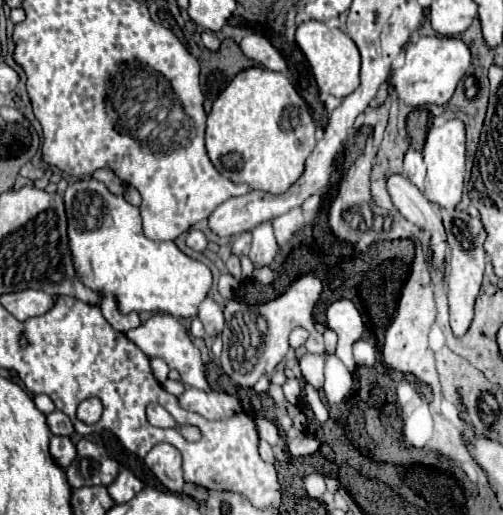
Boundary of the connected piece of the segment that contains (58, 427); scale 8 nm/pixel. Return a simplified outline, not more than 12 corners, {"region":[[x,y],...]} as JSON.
{"region":[[61,411],[47,415],[53,435],[73,435],[75,427]]}

